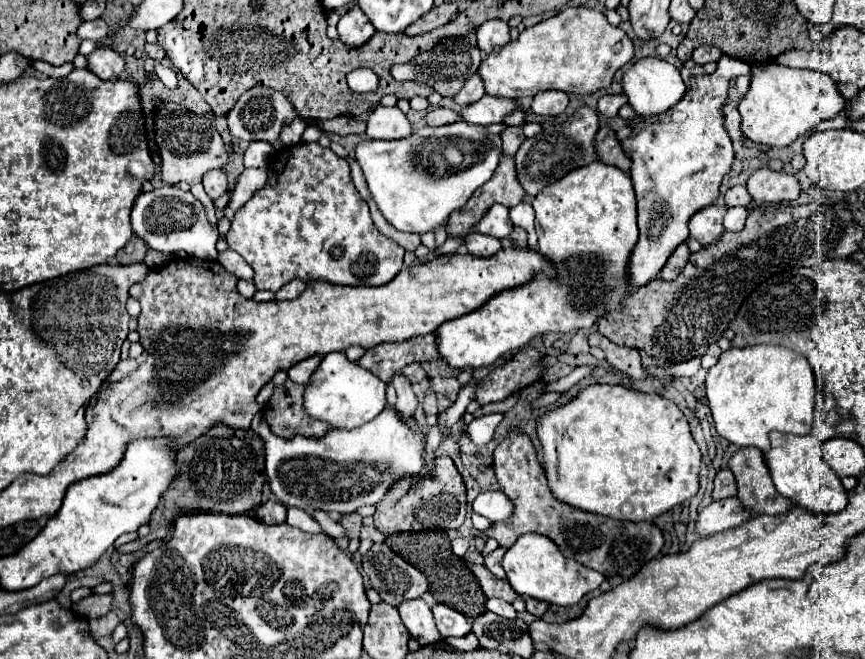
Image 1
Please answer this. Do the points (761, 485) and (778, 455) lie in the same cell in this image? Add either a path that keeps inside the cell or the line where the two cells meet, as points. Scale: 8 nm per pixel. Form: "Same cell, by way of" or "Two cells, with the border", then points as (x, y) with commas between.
Two cells, with the border (765, 454), (765, 462), (768, 466), (774, 487), (778, 490), (778, 493), (780, 495), (783, 495), (784, 497), (791, 499), (794, 505)

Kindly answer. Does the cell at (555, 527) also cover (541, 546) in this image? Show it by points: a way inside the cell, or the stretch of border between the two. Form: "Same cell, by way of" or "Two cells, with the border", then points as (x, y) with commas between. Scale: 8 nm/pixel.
Two cells, with the border (507, 550), (524, 533), (539, 533), (554, 541), (566, 557), (574, 559), (574, 561), (588, 569), (599, 571), (602, 575), (605, 575), (606, 579)

